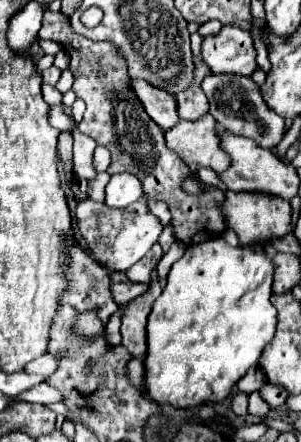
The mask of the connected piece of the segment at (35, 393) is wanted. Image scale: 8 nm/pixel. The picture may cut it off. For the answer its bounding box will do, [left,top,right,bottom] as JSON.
[19,382,61,404]

